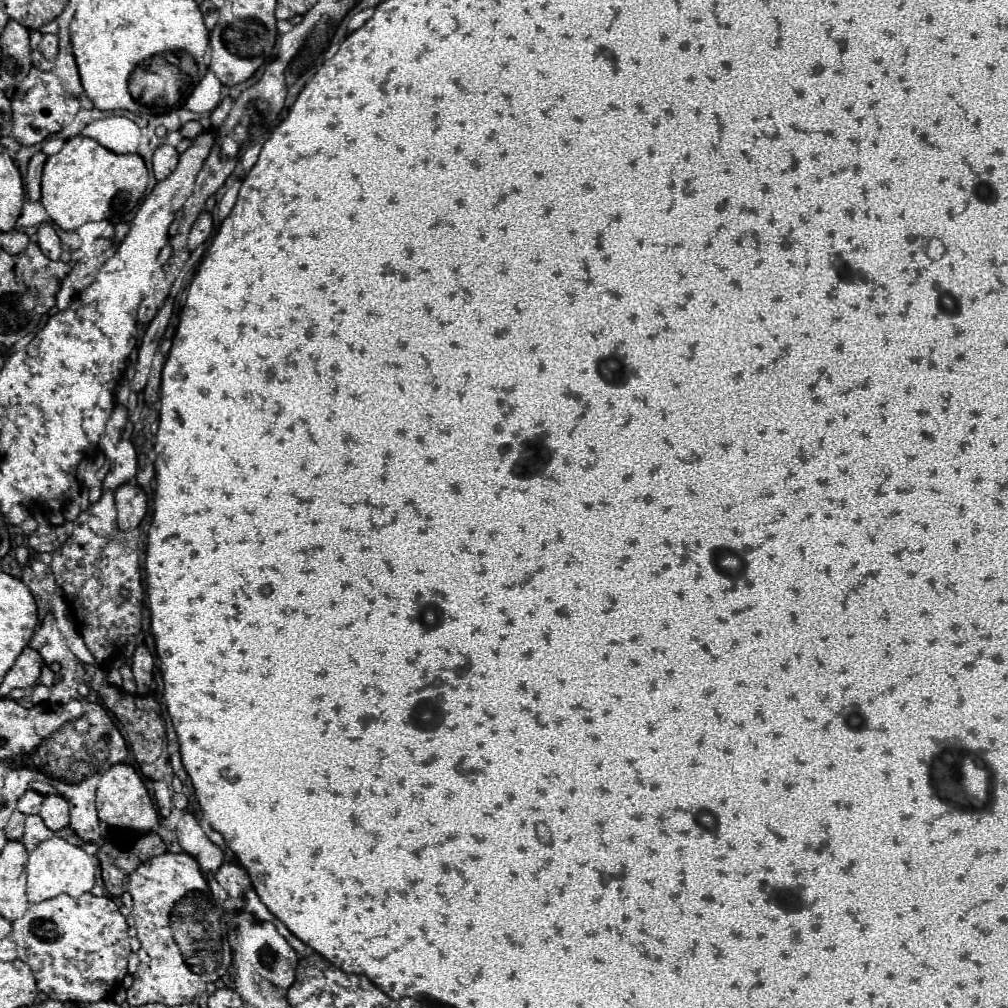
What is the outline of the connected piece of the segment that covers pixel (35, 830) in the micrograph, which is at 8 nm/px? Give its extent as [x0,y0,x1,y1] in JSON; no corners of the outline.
[22,816,54,852]

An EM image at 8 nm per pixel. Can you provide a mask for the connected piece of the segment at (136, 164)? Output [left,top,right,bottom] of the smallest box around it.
[42,134,148,230]

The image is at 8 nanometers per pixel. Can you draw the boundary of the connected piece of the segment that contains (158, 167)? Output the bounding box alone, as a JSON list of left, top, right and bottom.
[152,144,180,180]

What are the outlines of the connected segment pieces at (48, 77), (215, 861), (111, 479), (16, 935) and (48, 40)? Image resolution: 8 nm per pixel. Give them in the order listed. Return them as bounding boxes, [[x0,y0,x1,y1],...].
[[8,68,66,146],[176,814,224,872],[104,458,136,490],[10,894,130,1002],[38,34,58,60]]

